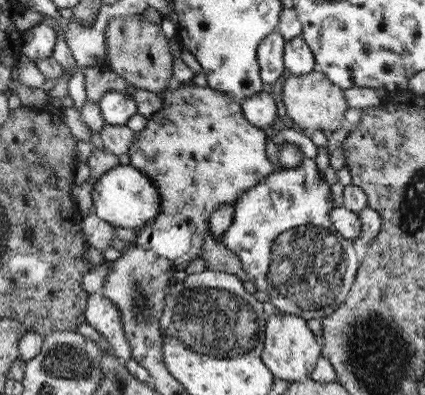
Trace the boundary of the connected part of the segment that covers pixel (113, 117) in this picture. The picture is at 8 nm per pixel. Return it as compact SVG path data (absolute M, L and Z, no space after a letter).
M110 91L100 98L98 104L102 109L104 121L111 125L126 125L138 112L138 105L132 95Z

